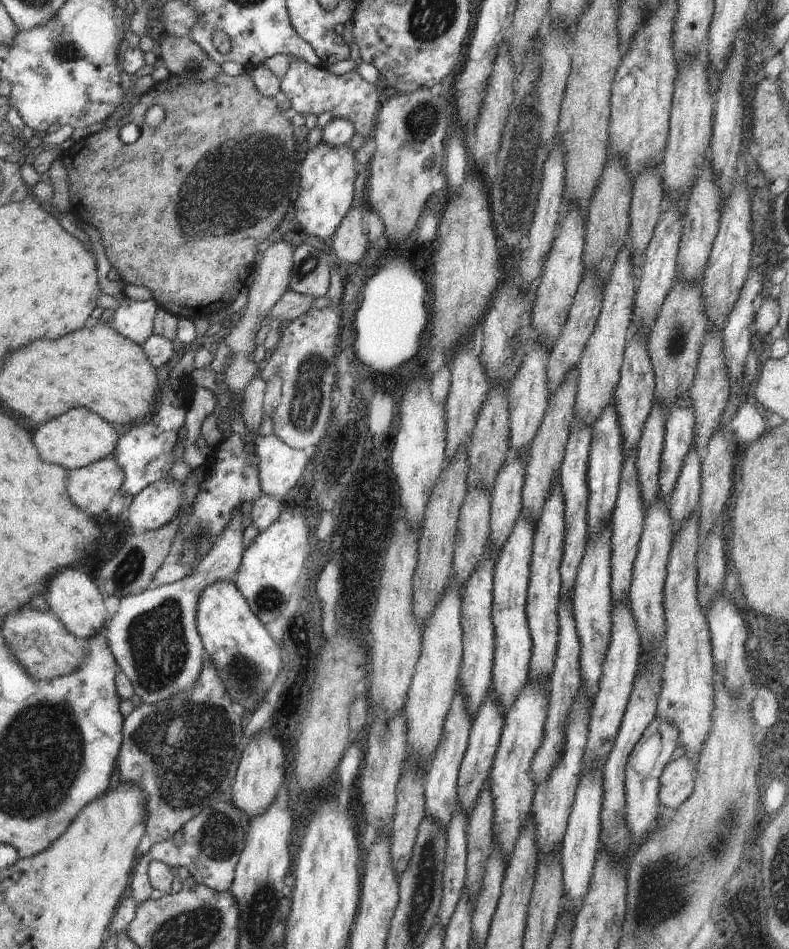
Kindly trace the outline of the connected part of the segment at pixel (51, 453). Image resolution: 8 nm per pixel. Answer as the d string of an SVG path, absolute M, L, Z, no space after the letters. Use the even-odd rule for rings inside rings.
M74 407L58 418L38 425L34 432L34 444L40 450L40 458L44 462L62 466L69 471L112 456L117 447L118 437L113 425L98 414L86 407Z

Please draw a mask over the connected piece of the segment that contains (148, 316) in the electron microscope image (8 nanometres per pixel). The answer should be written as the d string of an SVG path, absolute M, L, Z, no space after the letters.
M123 291L113 296L120 304L114 310L111 327L134 344L145 344L153 336L153 323L159 307L153 299L136 301L126 297Z

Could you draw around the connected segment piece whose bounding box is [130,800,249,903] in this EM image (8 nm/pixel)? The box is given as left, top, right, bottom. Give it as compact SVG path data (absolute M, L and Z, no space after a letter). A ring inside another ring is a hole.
M215 800L210 808L204 808L192 820L183 826L182 846L176 846L174 840L158 842L146 858L138 860L130 884L132 897L136 902L146 902L154 890L148 879L148 864L160 861L176 872L189 875L197 884L208 886L216 892L225 892L230 889L235 878L235 868L245 848L248 817L231 803L231 800Z

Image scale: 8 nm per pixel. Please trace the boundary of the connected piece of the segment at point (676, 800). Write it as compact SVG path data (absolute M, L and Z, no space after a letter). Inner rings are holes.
M682 756L670 761L660 777L659 799L661 804L676 810L694 792L696 764Z

